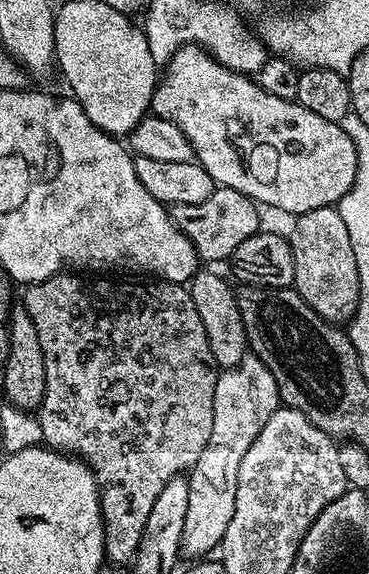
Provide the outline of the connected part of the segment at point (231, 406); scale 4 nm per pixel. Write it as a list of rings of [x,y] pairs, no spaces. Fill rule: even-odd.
[[[247,355],[236,367],[219,372],[212,399],[212,435],[208,447],[188,473],[188,516],[184,519],[183,554],[210,555],[213,549],[215,552],[221,546],[224,531],[228,531],[228,523],[232,523],[232,511],[236,511],[240,463],[244,463],[248,447],[256,443],[256,435],[264,431],[264,423],[272,419],[278,408],[278,384],[259,357]]]

